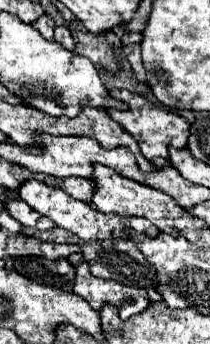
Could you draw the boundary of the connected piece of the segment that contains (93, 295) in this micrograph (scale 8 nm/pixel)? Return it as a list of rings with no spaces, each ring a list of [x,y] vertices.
[[[79,263],[75,267],[73,293],[83,297],[95,311],[99,311],[105,303],[115,305],[119,309],[121,319],[129,319],[131,315],[141,313],[149,305],[145,289],[93,277],[85,263]]]

